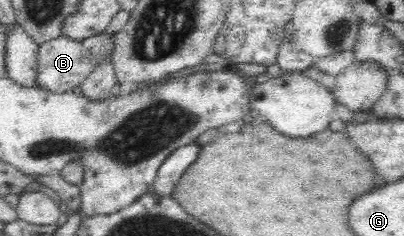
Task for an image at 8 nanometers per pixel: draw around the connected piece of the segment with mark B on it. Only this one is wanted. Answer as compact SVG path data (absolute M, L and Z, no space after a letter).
M106 31L85 40L73 40L61 35L39 45L36 54L36 86L55 93L69 92L75 86L81 86L95 66L111 57L115 46L114 36Z

